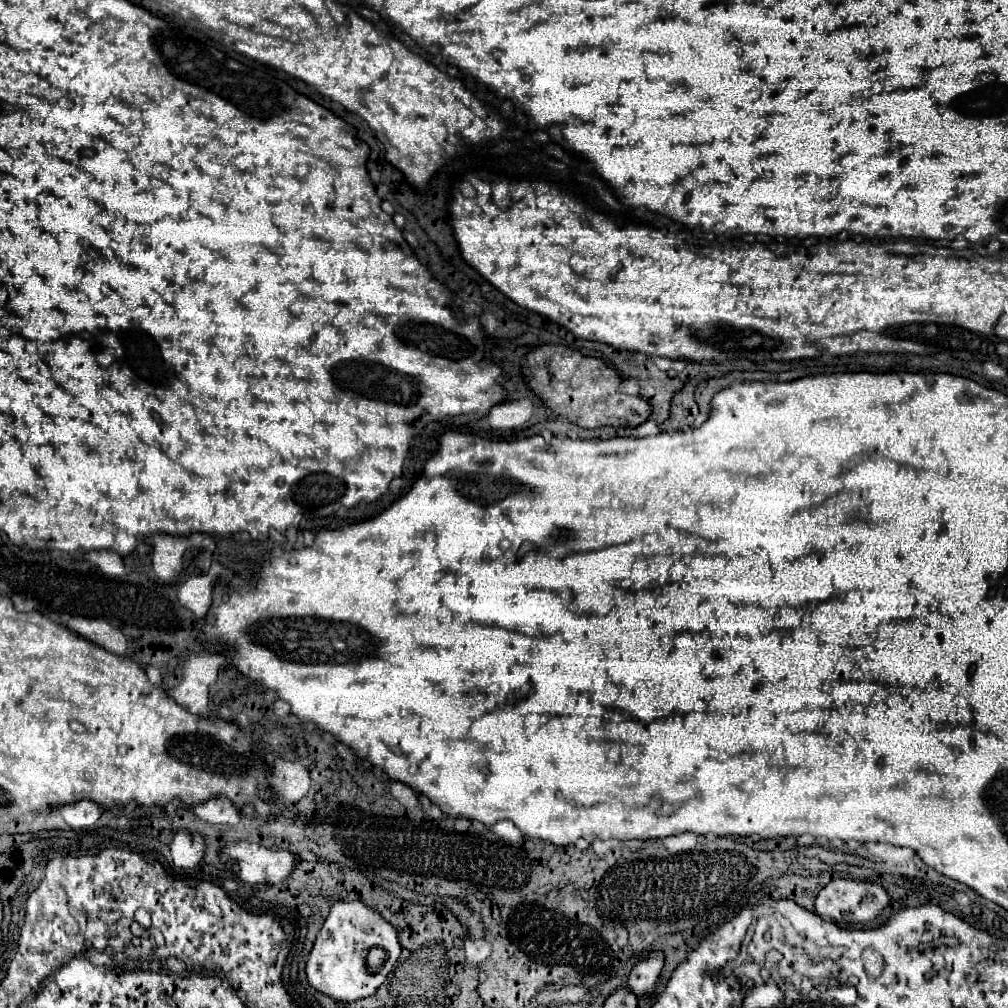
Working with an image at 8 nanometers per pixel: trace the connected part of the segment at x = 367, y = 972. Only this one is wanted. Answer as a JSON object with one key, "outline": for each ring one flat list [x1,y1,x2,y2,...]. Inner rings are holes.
{"outline":[[337,902,317,934,313,950,307,958,307,980,317,992,337,1000,355,1002,371,996,387,978,393,964,401,954,397,940,397,930,385,922,377,912,373,912,363,902],[379,950,379,960,369,960,369,954]]}

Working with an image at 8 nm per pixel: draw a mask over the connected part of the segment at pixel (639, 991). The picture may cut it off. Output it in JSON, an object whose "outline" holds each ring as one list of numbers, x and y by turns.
{"outline":[[653,952,645,960,633,966,629,974,629,988,635,992,637,998,643,998,649,990,653,990,659,974,663,968,663,952]]}

